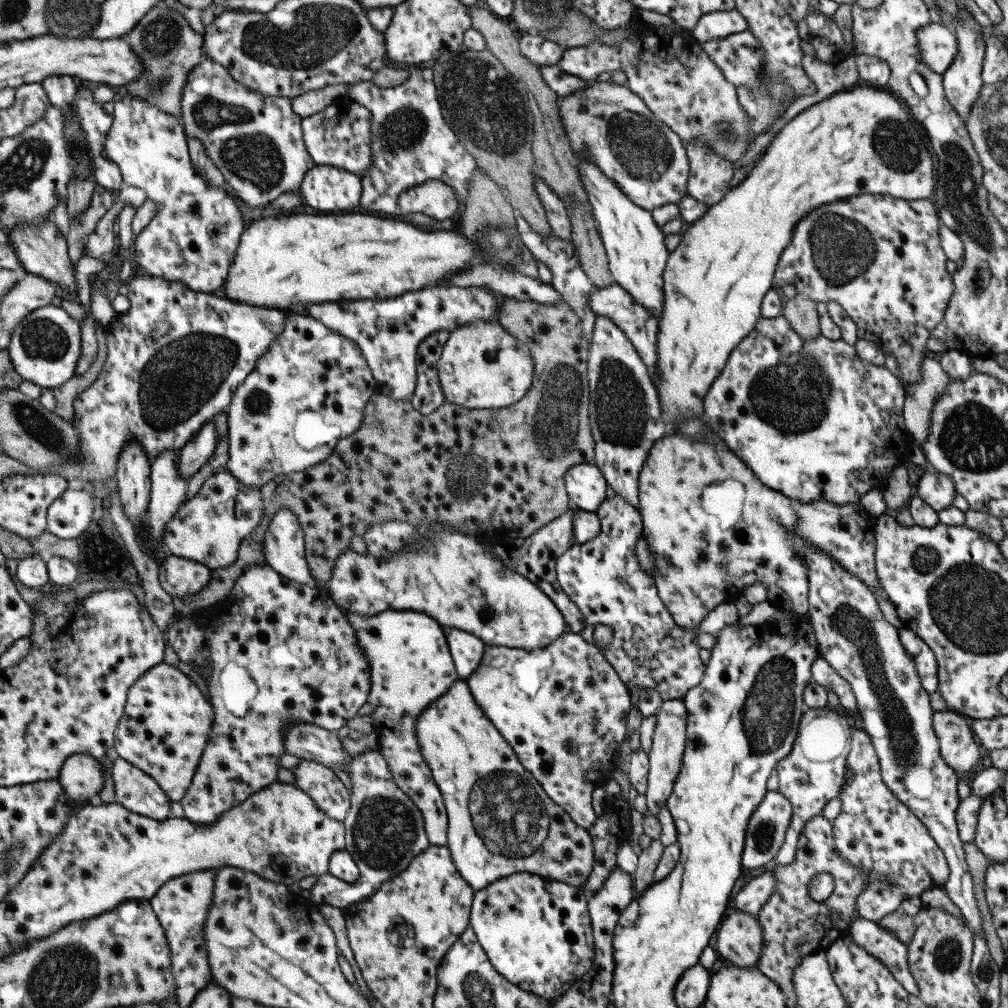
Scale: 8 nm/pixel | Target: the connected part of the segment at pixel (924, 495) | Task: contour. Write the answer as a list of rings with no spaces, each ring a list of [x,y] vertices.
[[[926,467],[915,488],[916,498],[935,511],[943,510],[951,505],[955,488],[949,476],[939,474],[937,470]]]

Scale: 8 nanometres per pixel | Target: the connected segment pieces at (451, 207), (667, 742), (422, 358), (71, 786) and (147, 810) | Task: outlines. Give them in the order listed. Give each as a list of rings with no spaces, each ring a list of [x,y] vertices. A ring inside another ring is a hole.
[[[425,180],[419,186],[403,190],[397,204],[396,214],[425,214],[435,220],[445,220],[457,210],[455,192],[439,180]]]
[[[665,700],[659,705],[655,715],[655,728],[652,735],[651,750],[648,755],[648,775],[646,778],[645,816],[656,816],[659,808],[669,796],[673,782],[681,766],[685,742],[686,708],[682,700]]]
[[[437,330],[425,336],[417,346],[416,384],[409,398],[409,407],[417,410],[421,415],[429,415],[437,406],[445,403],[436,372],[436,363],[447,337],[449,337],[449,332]]]
[[[72,754],[63,761],[57,775],[57,782],[61,784],[61,790],[65,792],[65,796],[73,802],[83,802],[89,800],[91,803],[96,801],[97,796],[105,782],[102,774],[102,764],[100,760],[89,756],[88,754]]]
[[[117,757],[111,768],[114,802],[129,812],[161,821],[170,815],[170,798],[157,782],[136,766]]]

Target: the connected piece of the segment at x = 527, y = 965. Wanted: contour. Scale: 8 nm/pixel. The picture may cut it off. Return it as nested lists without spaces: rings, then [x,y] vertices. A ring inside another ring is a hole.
[[[529,873],[511,874],[475,890],[469,926],[493,969],[525,992],[550,1000],[593,969],[593,937],[582,890]]]

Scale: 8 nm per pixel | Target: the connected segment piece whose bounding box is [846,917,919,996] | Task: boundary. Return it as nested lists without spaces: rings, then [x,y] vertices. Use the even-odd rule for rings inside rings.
[[[857,917],[851,921],[846,934],[865,952],[879,960],[882,966],[891,974],[905,991],[919,996],[919,990],[907,969],[907,946],[901,944],[891,932],[881,928],[875,921]]]

